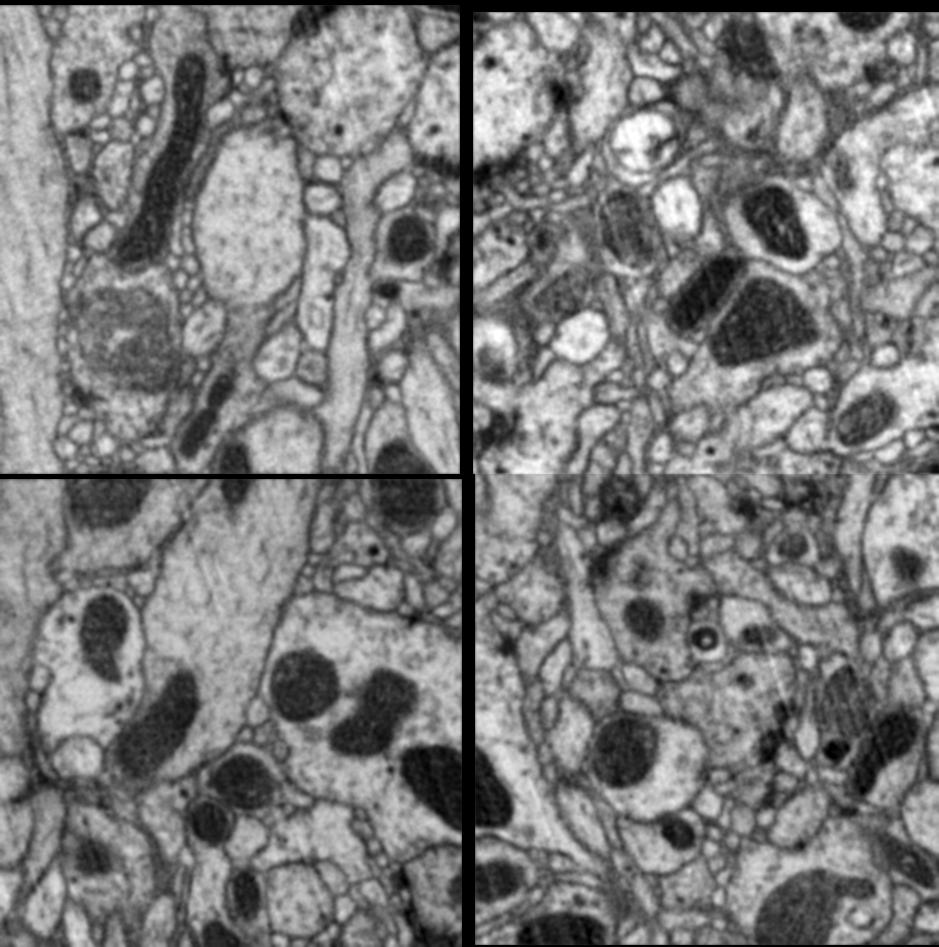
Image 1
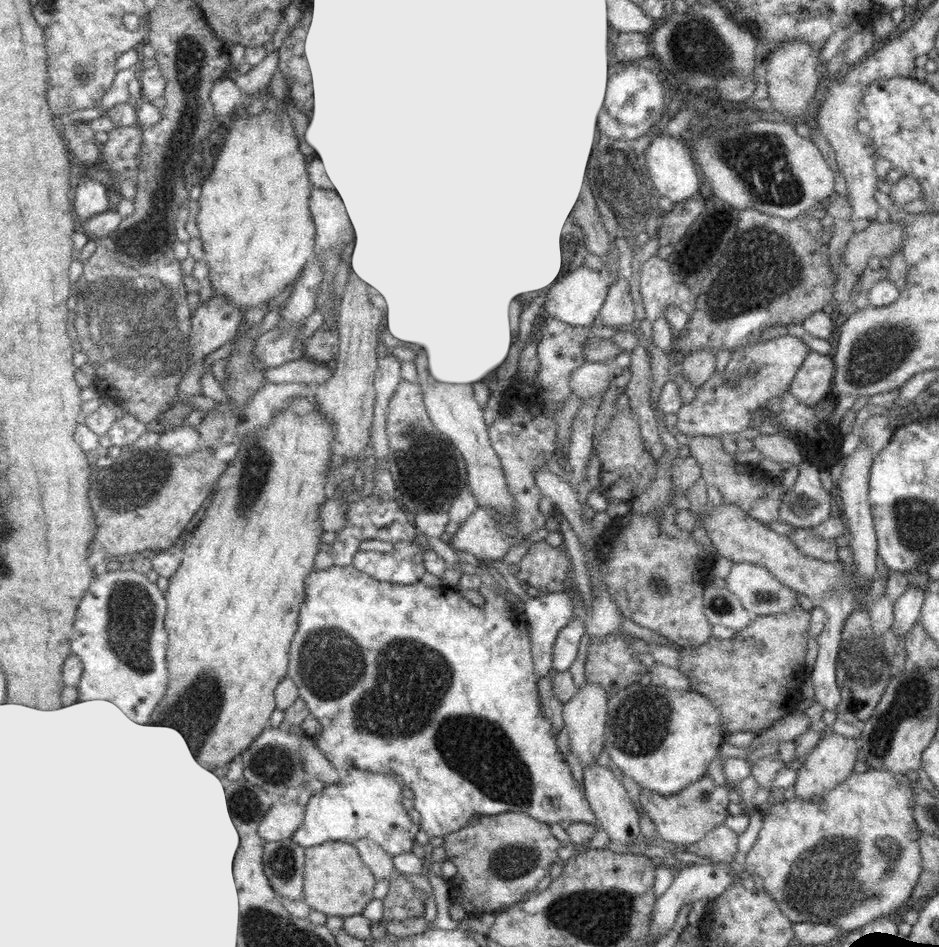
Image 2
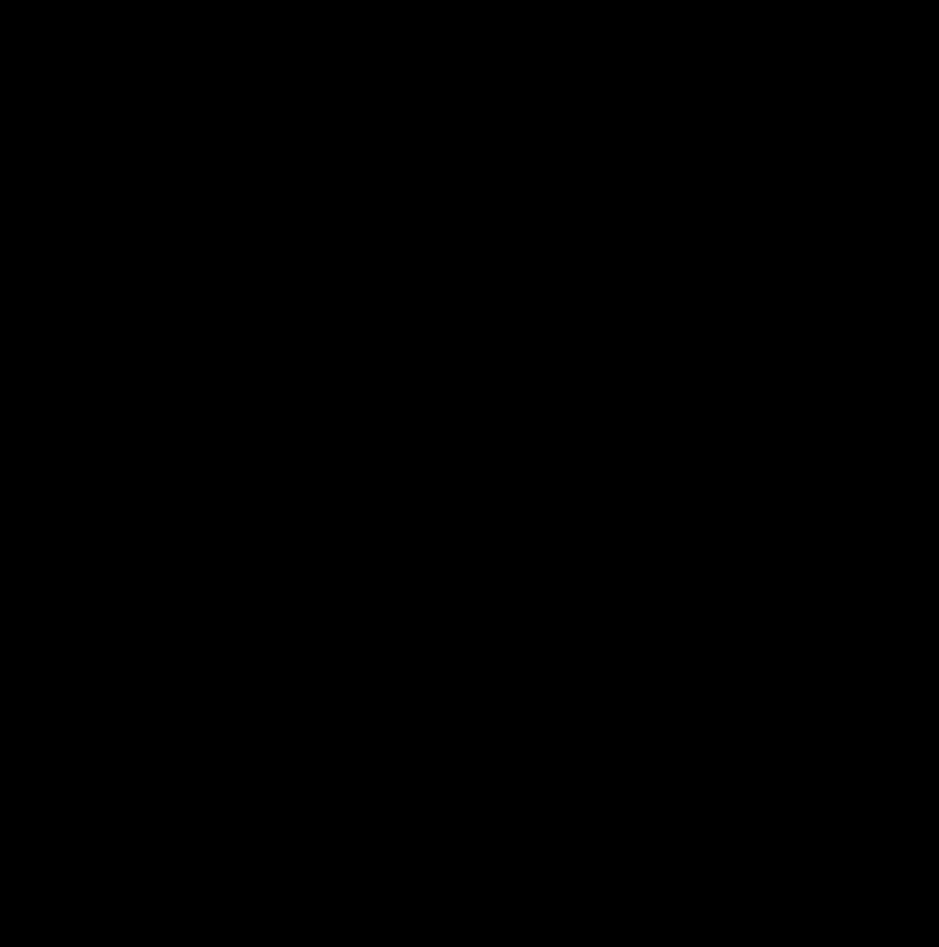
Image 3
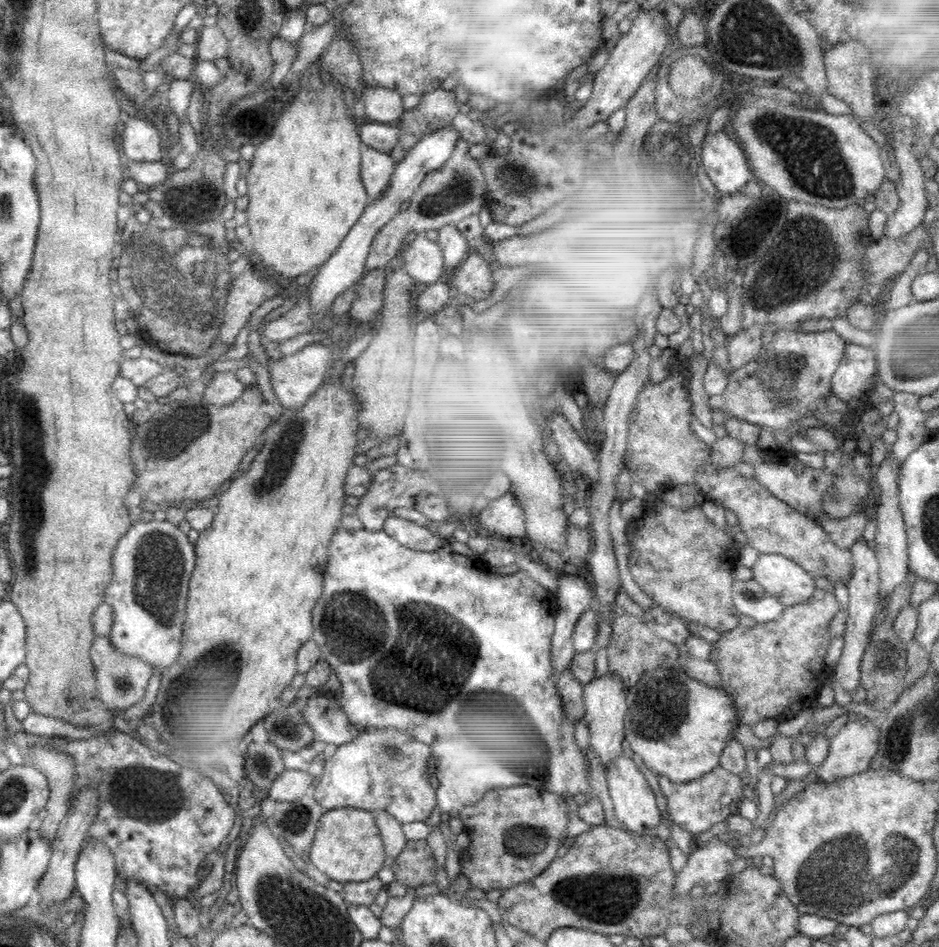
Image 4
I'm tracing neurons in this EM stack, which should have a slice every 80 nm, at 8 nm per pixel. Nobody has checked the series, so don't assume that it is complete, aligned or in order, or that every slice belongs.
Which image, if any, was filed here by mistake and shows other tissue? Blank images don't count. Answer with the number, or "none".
none

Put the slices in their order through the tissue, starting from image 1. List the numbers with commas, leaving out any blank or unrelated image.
1, 2, 4

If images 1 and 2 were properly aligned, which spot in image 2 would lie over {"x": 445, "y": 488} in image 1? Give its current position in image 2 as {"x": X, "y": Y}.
{"x": 462, "y": 458}

